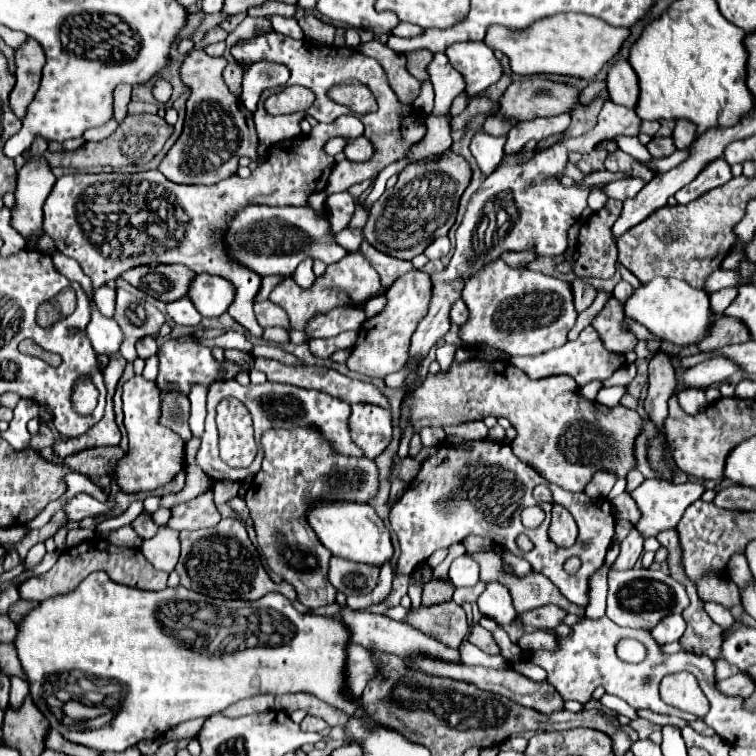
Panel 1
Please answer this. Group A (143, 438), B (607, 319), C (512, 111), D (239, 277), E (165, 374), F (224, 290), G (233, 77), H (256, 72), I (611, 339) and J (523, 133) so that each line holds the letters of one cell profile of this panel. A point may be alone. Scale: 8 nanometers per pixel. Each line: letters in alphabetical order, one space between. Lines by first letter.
A
B I
C
D
E
F
G
H
J

